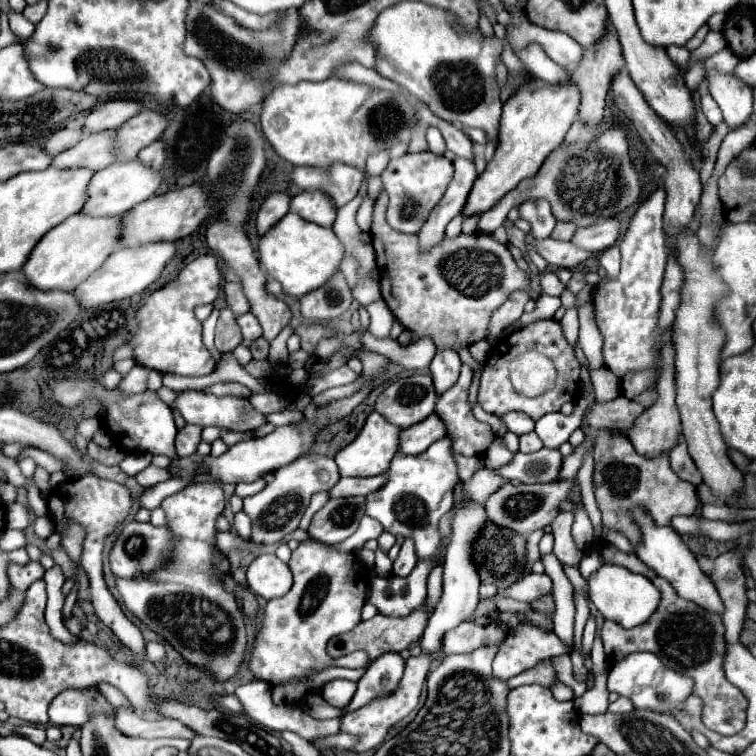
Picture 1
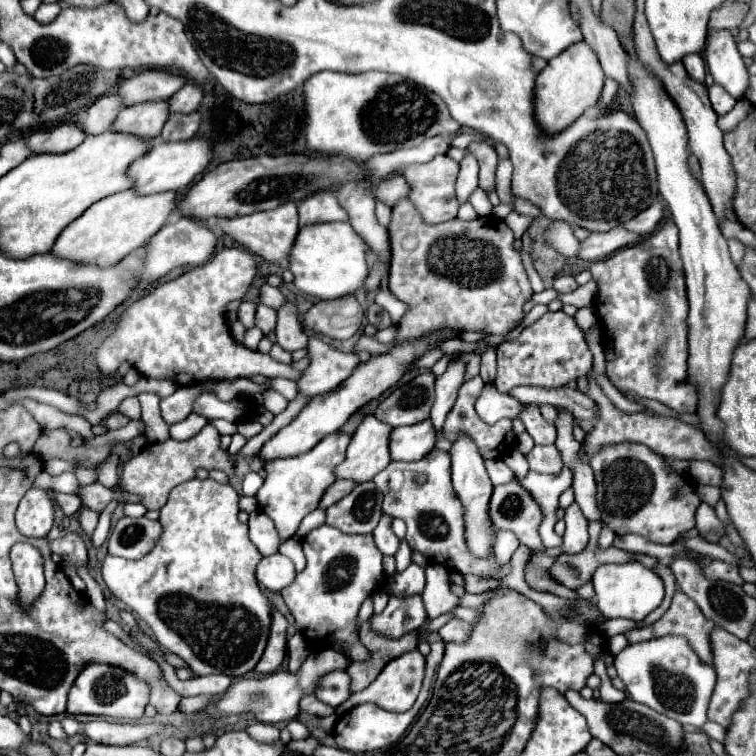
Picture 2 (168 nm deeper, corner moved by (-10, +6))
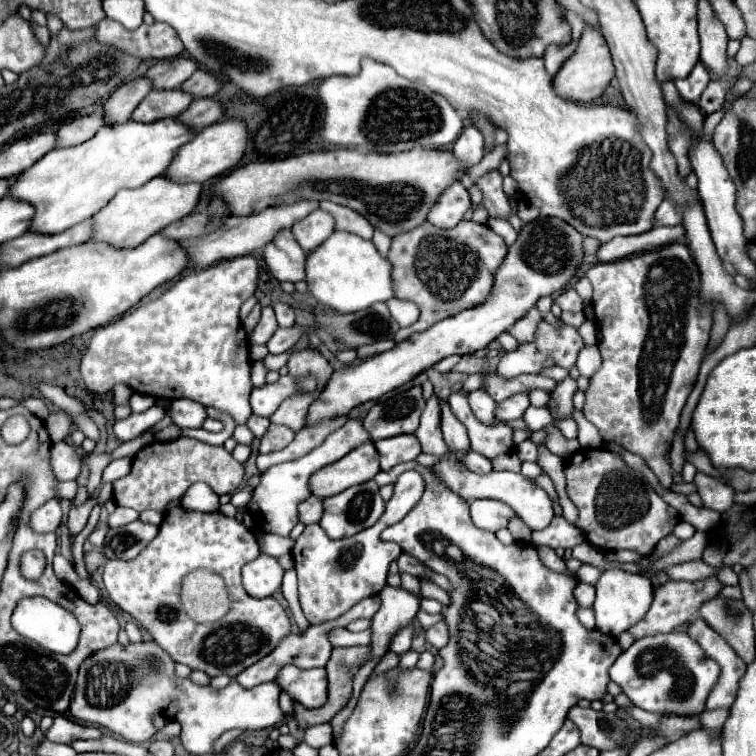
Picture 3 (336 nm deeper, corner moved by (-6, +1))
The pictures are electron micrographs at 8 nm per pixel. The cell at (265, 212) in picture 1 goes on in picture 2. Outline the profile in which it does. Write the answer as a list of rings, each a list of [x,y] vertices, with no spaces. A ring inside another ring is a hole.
[[[284,202],[282,206],[268,210],[268,212],[254,212],[250,216],[238,216],[238,218],[222,218],[216,222],[222,232],[250,248],[254,254],[262,256],[268,262],[276,264],[286,264],[288,262],[288,252],[294,244],[294,238],[298,234],[298,212],[294,202]]]

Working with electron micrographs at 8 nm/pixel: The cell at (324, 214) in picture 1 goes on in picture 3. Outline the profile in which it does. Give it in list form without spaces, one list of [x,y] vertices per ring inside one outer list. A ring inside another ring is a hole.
[[[322,209],[312,211],[308,217],[304,217],[292,227],[292,233],[298,245],[304,249],[304,253],[310,253],[318,245],[322,245],[332,235],[332,231],[334,231],[334,219],[330,217],[330,213]]]

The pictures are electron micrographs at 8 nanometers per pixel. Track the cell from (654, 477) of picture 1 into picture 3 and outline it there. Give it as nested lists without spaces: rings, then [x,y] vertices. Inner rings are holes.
[[[580,449],[566,461],[566,491],[578,507],[576,527],[600,551],[634,549],[648,555],[656,543],[670,535],[678,523],[678,515],[670,505],[656,495],[646,479],[630,469],[616,453],[606,449]]]

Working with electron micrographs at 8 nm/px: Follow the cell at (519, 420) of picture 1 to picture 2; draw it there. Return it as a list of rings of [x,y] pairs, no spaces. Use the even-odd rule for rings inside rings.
[[[486,384],[478,402],[476,402],[476,412],[486,424],[494,424],[502,418],[518,418],[524,410],[524,404],[518,402],[516,398],[508,394],[500,394],[494,384]]]

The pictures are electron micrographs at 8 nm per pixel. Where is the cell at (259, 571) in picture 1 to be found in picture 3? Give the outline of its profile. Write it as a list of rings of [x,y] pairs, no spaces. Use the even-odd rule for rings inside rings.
[[[258,555],[242,567],[242,583],[252,597],[270,597],[282,585],[284,569],[270,555]]]

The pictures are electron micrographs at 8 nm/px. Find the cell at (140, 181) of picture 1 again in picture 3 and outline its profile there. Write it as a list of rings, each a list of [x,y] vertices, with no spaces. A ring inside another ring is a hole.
[[[240,119],[218,121],[214,125],[200,129],[196,137],[176,153],[174,161],[170,163],[164,175],[168,175],[172,181],[178,181],[178,183],[204,183],[212,177],[220,177],[226,171],[232,171],[240,163],[246,143],[248,143],[246,123],[242,123]]]

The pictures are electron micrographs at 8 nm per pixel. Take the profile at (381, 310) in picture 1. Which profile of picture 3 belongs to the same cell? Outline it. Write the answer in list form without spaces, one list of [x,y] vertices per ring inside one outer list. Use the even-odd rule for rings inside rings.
[[[390,299],[386,305],[390,309],[390,315],[398,321],[400,327],[410,327],[412,323],[418,321],[418,307],[416,307],[416,303]]]

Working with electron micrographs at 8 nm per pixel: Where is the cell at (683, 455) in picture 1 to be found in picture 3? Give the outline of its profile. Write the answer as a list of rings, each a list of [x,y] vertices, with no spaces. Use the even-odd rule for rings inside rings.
[[[696,473],[694,485],[696,485],[696,491],[702,497],[702,505],[706,509],[724,513],[734,505],[734,489],[728,487],[726,483],[718,481],[714,477],[708,477],[704,473]]]

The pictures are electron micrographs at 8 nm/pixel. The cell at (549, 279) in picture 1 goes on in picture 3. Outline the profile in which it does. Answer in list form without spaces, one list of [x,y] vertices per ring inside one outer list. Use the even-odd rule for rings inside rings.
[[[568,287],[566,291],[562,291],[558,297],[556,297],[556,303],[560,305],[562,311],[572,311],[572,313],[578,313],[584,309],[584,301],[578,297],[578,293]]]

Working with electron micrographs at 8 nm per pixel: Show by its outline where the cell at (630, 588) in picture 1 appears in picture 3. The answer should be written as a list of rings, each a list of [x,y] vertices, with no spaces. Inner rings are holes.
[[[620,569],[604,571],[594,587],[596,587],[596,601],[592,609],[596,613],[596,629],[612,637],[618,637],[620,633],[628,631],[634,623],[638,623],[646,615],[654,593],[654,587],[646,575],[632,575]]]

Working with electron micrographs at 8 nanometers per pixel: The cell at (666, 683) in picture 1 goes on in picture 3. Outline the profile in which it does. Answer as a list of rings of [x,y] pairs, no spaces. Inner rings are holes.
[[[658,633],[650,637],[636,639],[610,667],[610,679],[618,683],[624,693],[632,699],[632,703],[640,709],[652,711],[652,713],[676,713],[676,715],[698,715],[704,711],[704,703],[708,693],[712,691],[714,683],[718,681],[720,667],[710,657],[704,655],[704,651],[698,647],[694,639],[690,639],[688,633]]]

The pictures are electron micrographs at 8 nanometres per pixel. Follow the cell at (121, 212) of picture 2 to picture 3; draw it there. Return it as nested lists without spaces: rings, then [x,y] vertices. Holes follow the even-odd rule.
[[[166,175],[150,179],[146,185],[138,189],[122,189],[116,197],[94,215],[94,237],[98,241],[112,243],[120,249],[138,247],[142,241],[160,233],[160,229],[168,227],[170,223],[190,215],[200,201],[202,185],[198,183],[174,183]]]

